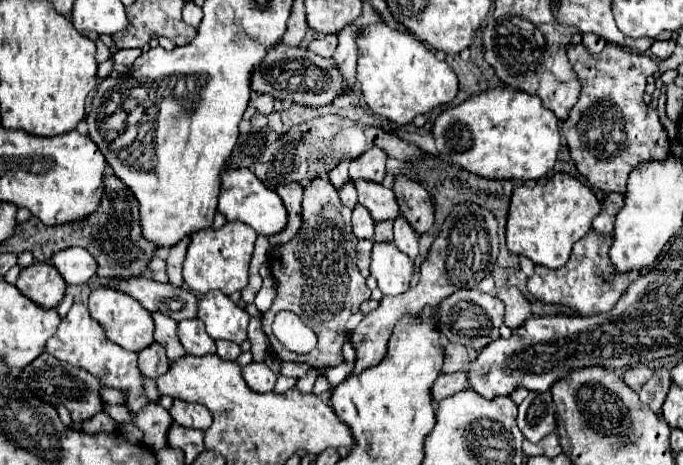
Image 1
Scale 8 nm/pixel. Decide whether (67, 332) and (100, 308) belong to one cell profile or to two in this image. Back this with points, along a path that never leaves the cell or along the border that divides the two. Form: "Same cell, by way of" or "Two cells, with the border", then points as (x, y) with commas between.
Two cells, with the border (86, 301), (91, 316), (102, 326), (106, 337), (128, 351), (137, 352)

